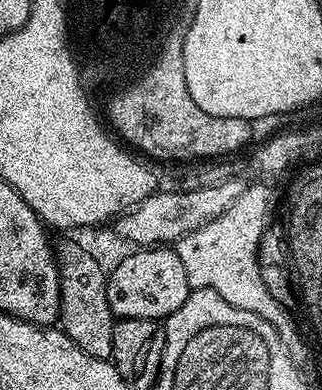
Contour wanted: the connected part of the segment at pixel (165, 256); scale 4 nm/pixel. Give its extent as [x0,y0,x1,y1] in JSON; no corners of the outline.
[106,245,192,321]

